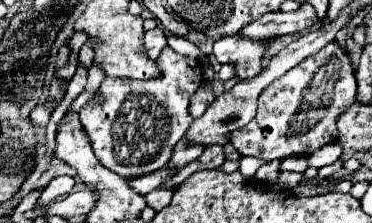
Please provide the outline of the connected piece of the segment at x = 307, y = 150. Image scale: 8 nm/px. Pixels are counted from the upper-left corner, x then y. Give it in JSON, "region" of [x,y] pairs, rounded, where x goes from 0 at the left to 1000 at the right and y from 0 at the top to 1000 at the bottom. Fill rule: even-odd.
{"region":[[[887,184],[849,247],[839,247],[839,256],[817,265],[812,283],[801,283],[796,300],[785,300],[774,327],[763,327],[753,354],[731,363],[699,417],[688,525],[656,578],[634,578],[618,605],[618,641],[648,700],[683,700],[710,713],[710,722],[763,713],[780,695],[833,695],[844,668],[903,632],[903,561],[898,561],[903,516],[925,480],[935,480],[952,444],[957,444],[957,345],[952,345],[941,265],[903,184]]]}

